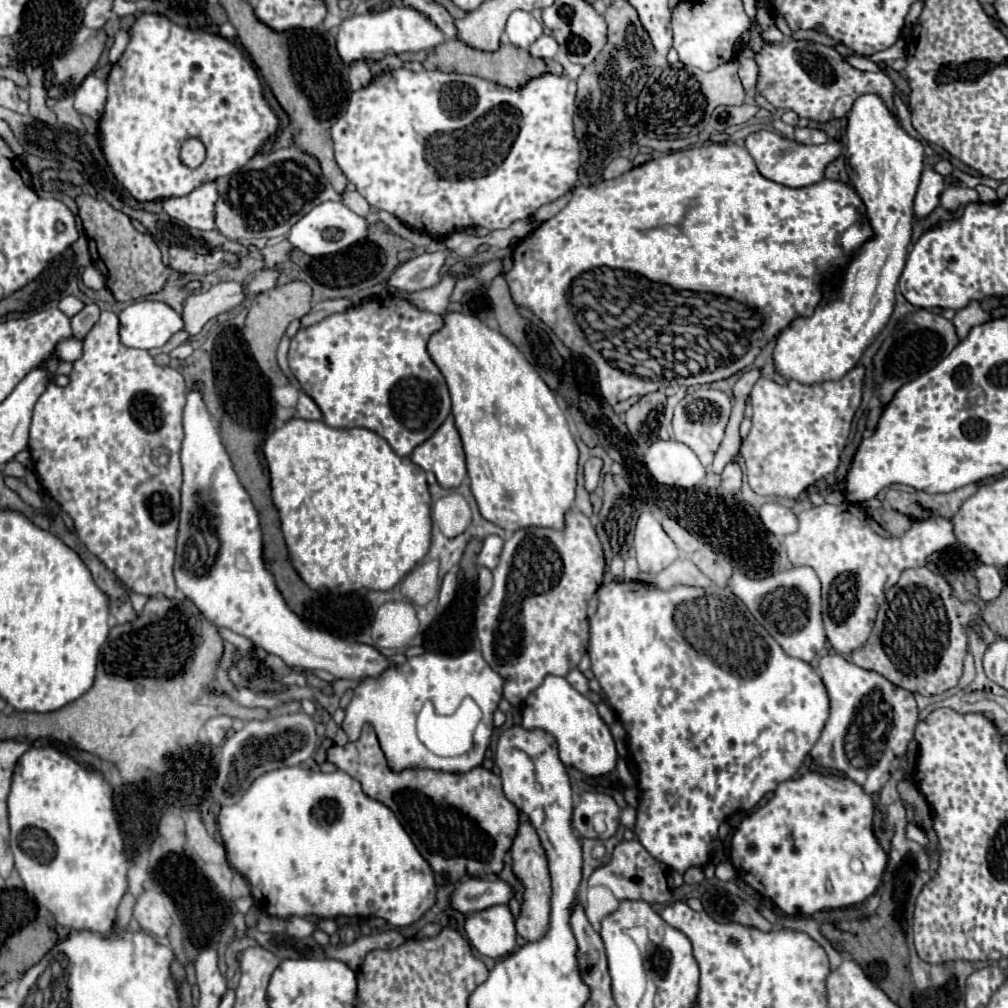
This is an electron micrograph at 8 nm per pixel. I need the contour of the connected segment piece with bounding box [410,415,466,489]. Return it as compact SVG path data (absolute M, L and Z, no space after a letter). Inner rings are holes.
M448 415L446 423L442 423L426 443L420 443L410 459L424 471L434 471L444 489L458 487L466 479L466 461L454 417Z

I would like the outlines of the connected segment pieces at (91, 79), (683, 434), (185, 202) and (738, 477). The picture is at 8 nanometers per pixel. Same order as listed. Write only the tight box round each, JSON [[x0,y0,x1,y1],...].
[[74,75,106,121],[672,389,732,467],[162,181,218,231],[722,459,742,491]]

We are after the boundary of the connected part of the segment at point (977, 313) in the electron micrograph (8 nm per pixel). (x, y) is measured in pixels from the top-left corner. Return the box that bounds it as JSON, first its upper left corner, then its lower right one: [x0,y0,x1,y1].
[952,301,990,339]

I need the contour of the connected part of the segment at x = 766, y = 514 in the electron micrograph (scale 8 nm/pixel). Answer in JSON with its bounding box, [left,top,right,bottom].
[760,503,798,537]

